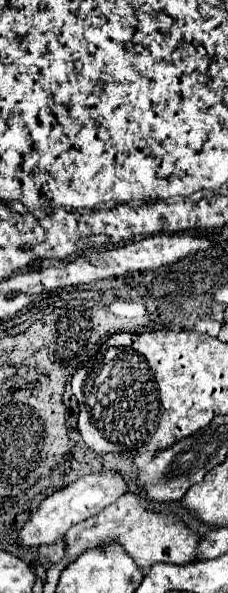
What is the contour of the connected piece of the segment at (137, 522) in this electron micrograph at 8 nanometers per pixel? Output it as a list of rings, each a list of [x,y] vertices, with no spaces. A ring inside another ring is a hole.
[[[126,492],[116,502],[106,506],[100,514],[76,524],[66,534],[68,554],[72,558],[78,558],[82,552],[96,548],[98,544],[106,544],[110,540],[116,540],[124,546],[124,550],[130,554],[130,558],[142,568],[148,570],[156,562],[166,564],[190,564],[198,558],[198,542],[200,536],[186,528],[186,524],[174,516],[172,512],[156,512],[152,510],[152,504],[142,498],[138,492]]]

